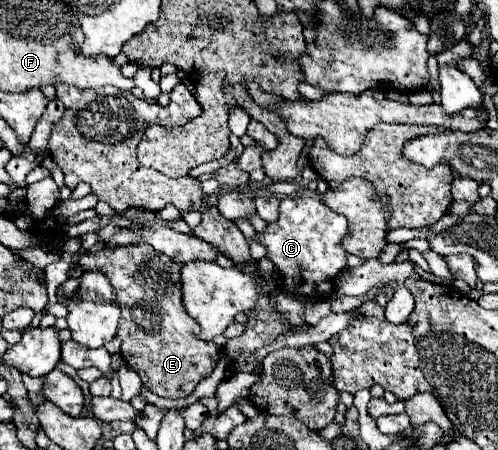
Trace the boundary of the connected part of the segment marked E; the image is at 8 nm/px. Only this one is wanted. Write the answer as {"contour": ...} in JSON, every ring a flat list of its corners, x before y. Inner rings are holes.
{"contour":[[135,242,117,246,115,250,81,256,79,264,85,272,93,270,109,278,121,310,117,330,117,336,123,342,121,354,127,366,139,374,143,386,163,398,187,398,195,386,213,372,219,348,213,342,195,338,199,332,197,322,181,308,181,268,147,242]]}

